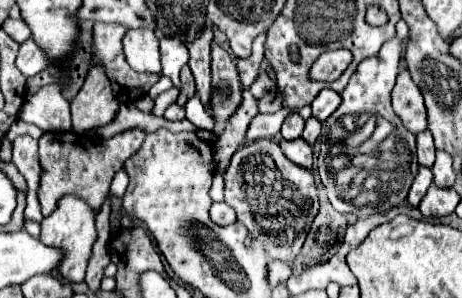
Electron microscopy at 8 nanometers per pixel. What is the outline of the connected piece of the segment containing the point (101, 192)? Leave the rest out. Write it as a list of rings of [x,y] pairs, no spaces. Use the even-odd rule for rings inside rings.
[[[142,129],[122,131],[106,141],[94,141],[74,131],[44,133],[40,137],[42,175],[40,175],[40,189],[38,189],[38,201],[42,207],[42,215],[48,217],[56,209],[58,201],[66,195],[76,195],[82,201],[88,201],[94,213],[100,213],[100,207],[108,197],[108,189],[110,189],[114,175],[122,169],[124,161],[140,149],[142,143],[144,143]]]

